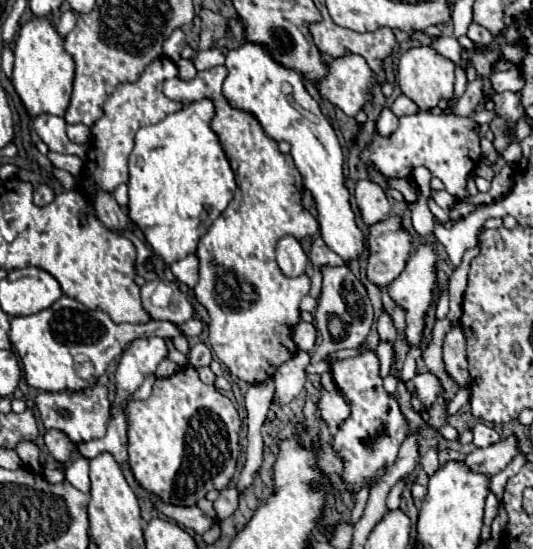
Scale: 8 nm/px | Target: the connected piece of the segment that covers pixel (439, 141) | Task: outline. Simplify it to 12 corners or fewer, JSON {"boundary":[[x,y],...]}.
{"boundary":[[417,112],[361,160],[403,178],[425,166],[455,198],[481,160],[469,116]]}

